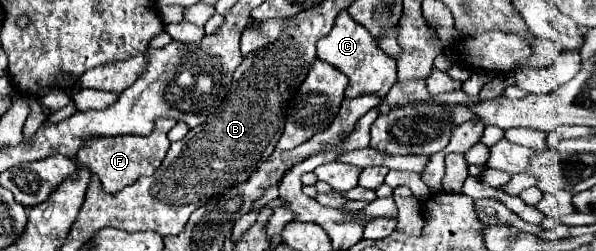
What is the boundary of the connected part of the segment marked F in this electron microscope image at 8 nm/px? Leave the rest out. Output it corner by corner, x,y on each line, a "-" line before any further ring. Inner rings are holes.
159,118
155,122
155,130
149,136
115,136
115,138
93,138
87,142
75,156
79,168
87,168
89,172
97,174
105,192
115,194
125,186
133,184
141,176
151,176
163,162
171,142
167,140
167,132
177,122
171,118

